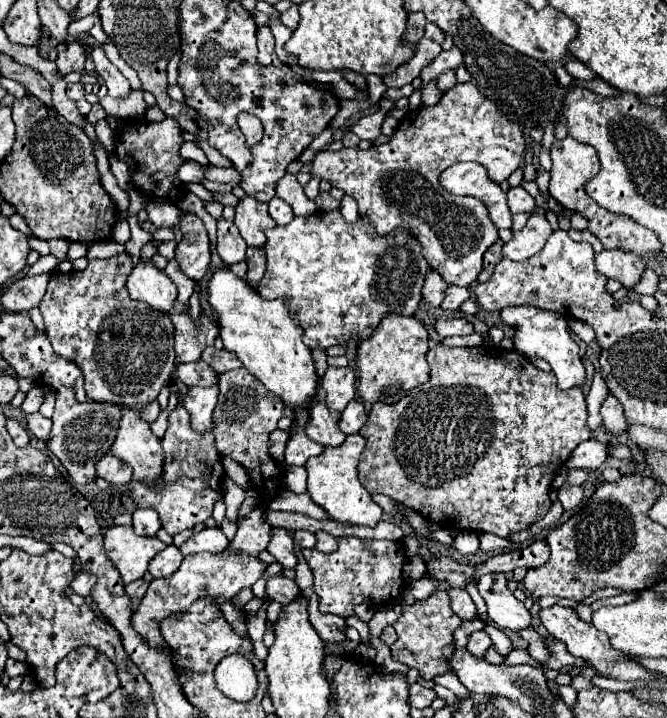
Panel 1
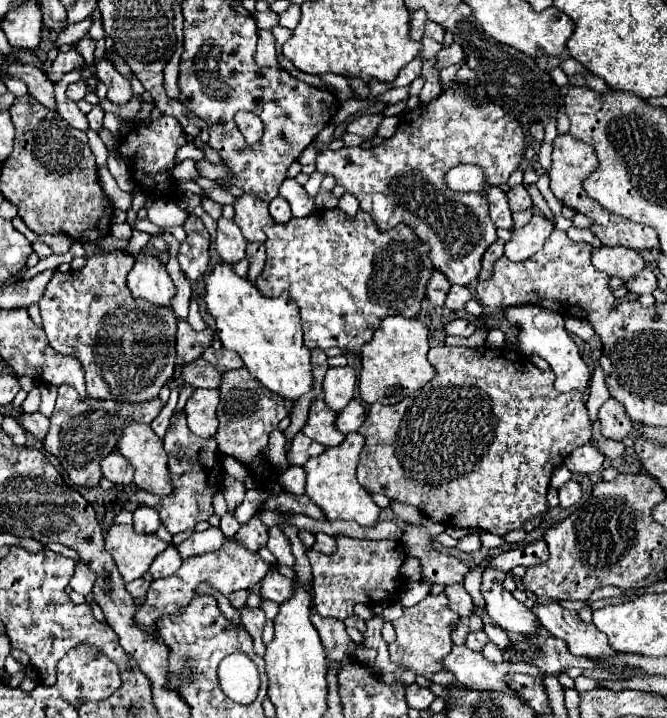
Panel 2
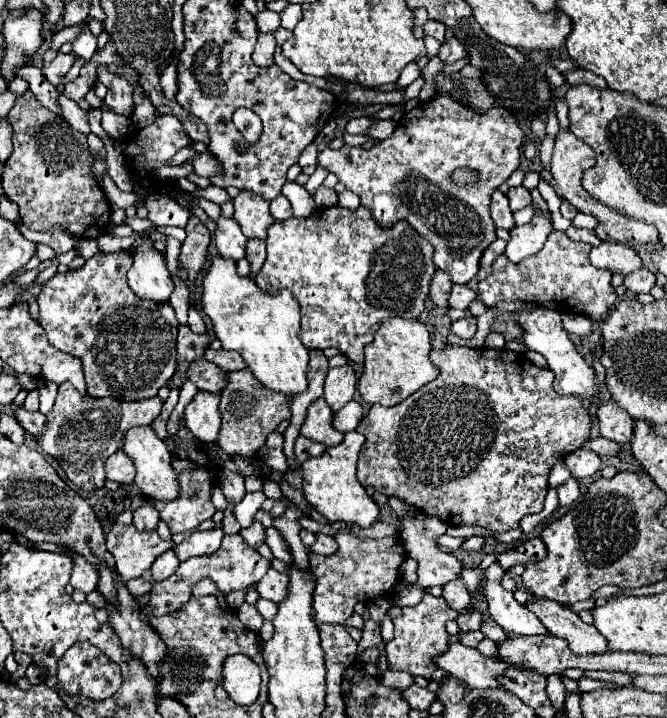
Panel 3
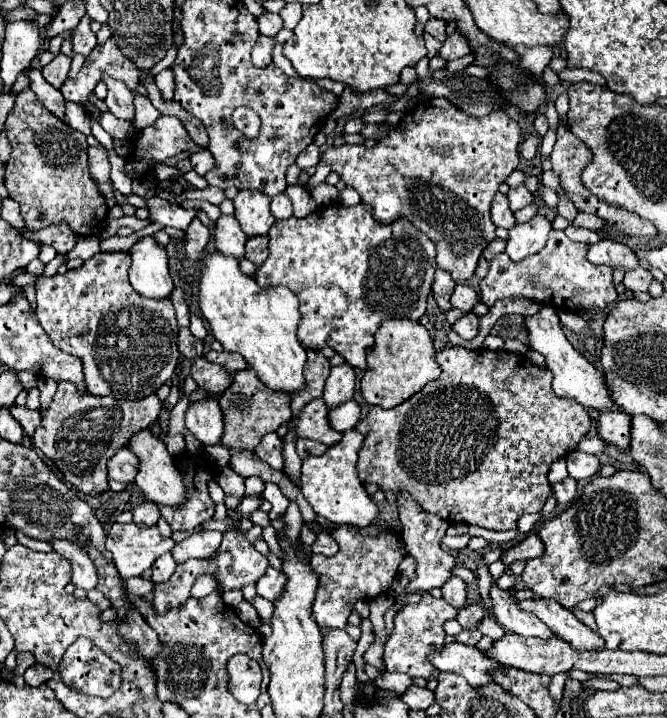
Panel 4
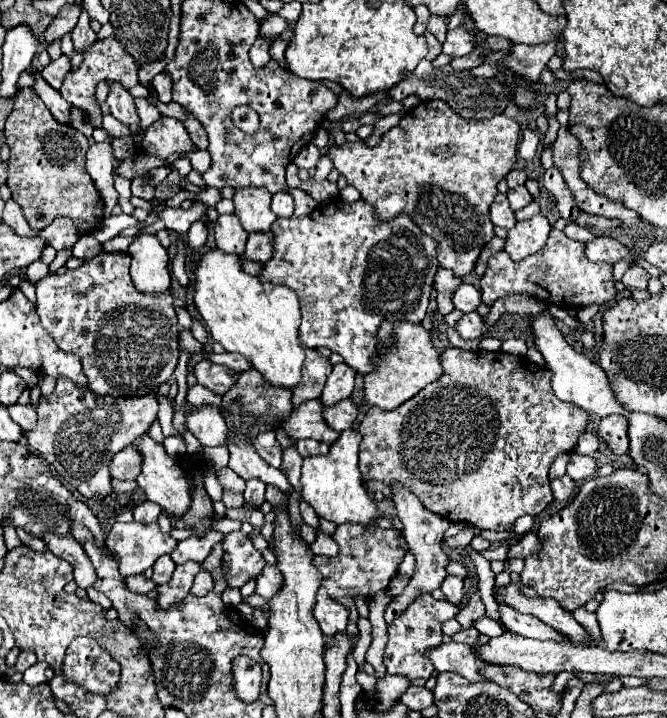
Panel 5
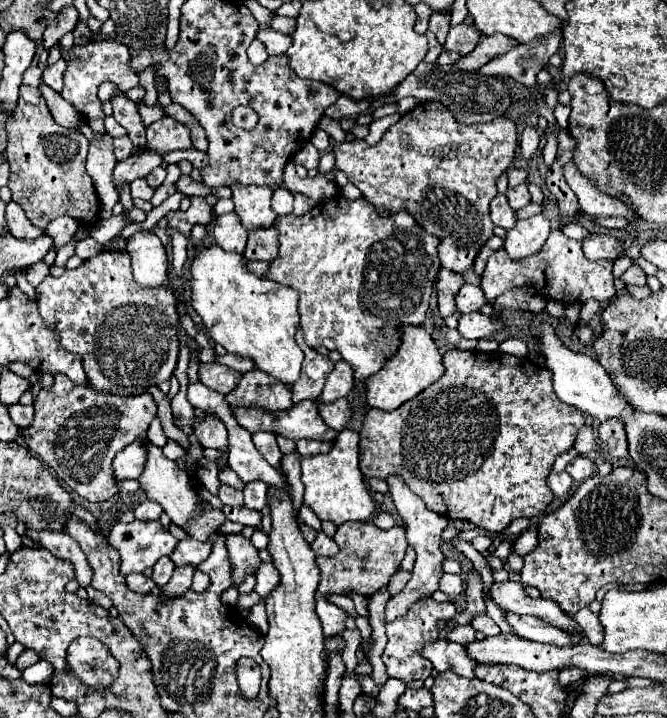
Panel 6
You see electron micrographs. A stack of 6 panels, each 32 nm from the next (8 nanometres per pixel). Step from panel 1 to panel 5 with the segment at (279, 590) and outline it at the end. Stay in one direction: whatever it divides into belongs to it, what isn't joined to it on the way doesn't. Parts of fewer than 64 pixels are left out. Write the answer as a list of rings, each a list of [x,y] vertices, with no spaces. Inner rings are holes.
[[[266,564],[264,572],[260,572],[260,576],[256,578],[256,592],[262,598],[270,600],[280,590],[280,586],[282,586],[282,574],[280,574],[280,570],[276,566]]]

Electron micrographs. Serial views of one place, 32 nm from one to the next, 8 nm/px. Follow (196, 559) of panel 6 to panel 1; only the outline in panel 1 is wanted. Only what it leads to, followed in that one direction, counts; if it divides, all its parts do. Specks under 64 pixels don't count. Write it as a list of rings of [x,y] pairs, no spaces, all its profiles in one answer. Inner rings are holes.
[[[206,528],[202,532],[194,532],[182,546],[182,556],[200,554],[200,552],[212,552],[218,554],[228,546],[228,538],[222,534],[220,528]]]

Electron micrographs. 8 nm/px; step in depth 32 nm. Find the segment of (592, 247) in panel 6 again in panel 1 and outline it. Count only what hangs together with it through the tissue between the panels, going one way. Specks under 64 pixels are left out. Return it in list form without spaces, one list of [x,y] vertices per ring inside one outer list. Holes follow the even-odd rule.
[[[620,248],[598,252],[594,256],[594,264],[608,278],[620,280],[622,286],[628,290],[632,288],[632,284],[636,284],[636,280],[640,280],[642,272],[646,268],[646,264],[640,256],[636,256],[634,252],[620,250]]]

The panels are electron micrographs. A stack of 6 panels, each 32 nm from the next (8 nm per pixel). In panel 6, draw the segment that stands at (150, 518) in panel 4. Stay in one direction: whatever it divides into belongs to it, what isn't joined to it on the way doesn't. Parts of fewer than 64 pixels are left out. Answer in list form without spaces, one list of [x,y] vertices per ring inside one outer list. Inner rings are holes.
[[[146,500],[146,502],[138,504],[136,510],[134,510],[136,520],[144,520],[144,522],[148,522],[148,520],[158,520],[158,518],[160,518],[160,512],[162,512],[160,504],[156,504],[156,502],[152,502],[152,500]]]

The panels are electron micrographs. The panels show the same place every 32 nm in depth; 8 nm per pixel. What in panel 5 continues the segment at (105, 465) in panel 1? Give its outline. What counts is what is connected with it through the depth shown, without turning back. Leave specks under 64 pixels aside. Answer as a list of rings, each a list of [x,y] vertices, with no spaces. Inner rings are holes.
[[[130,444],[128,448],[120,450],[112,458],[112,462],[110,462],[112,478],[116,478],[116,480],[136,480],[136,476],[140,474],[140,464],[142,464],[140,452],[136,452],[136,446]]]

